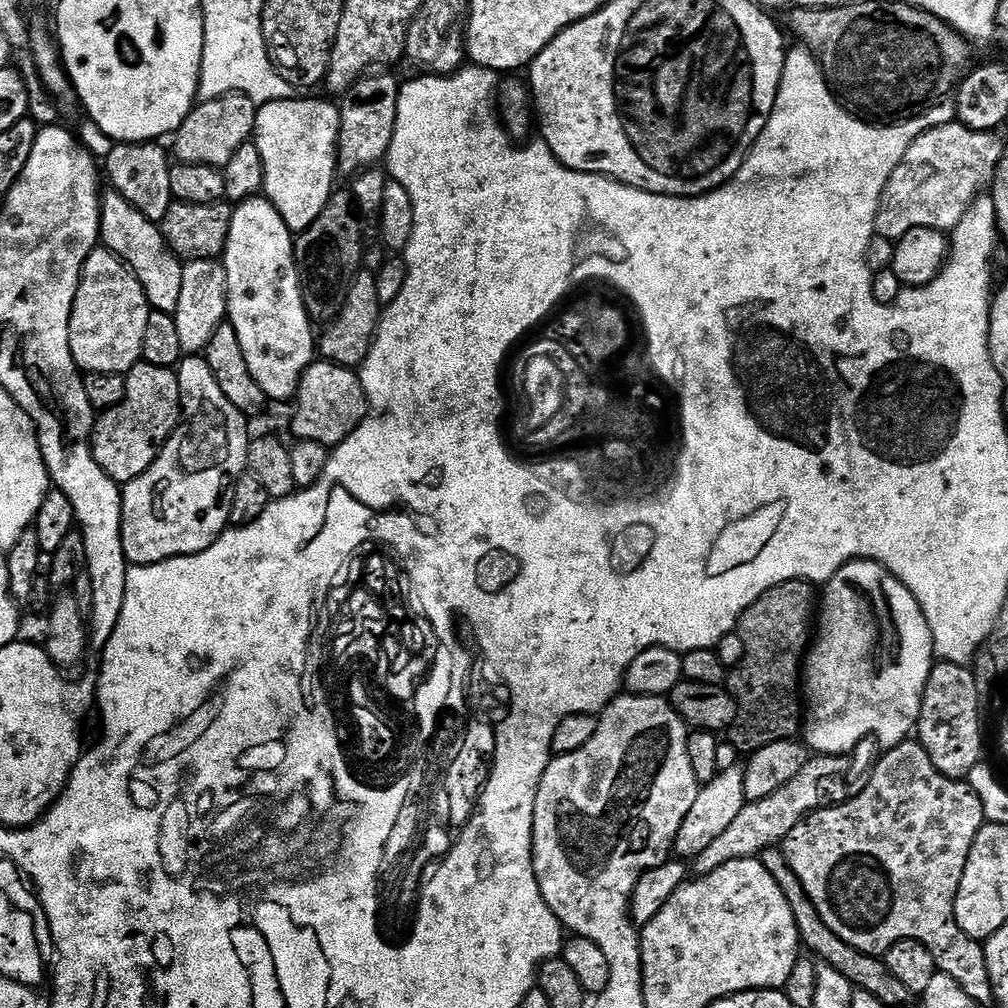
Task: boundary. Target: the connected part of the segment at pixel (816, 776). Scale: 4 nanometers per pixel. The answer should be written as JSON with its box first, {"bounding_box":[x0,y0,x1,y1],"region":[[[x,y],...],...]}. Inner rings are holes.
{"bounding_box":[695,755,848,874],"region":[[[813,755],[802,766],[802,770],[798,770],[798,774],[794,774],[794,778],[790,778],[790,782],[782,786],[782,790],[761,800],[745,803],[744,809],[738,814],[738,818],[734,818],[734,822],[730,822],[729,828],[719,838],[714,838],[714,842],[710,842],[710,846],[706,846],[702,854],[695,856],[695,871],[700,874],[713,872],[726,862],[756,858],[766,849],[777,847],[805,816],[825,807],[827,800],[824,799],[832,788],[828,779],[831,778],[832,772],[836,776],[842,775],[848,768],[846,761],[844,756]]]}

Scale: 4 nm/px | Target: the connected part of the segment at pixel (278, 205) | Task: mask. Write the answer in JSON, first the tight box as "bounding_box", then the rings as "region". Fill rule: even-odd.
{"bounding_box":[254,98,340,234],"region":[[[293,98],[291,100],[279,100],[278,102],[270,102],[262,104],[256,110],[256,130],[254,133],[254,142],[258,146],[258,154],[262,154],[262,166],[264,167],[264,190],[263,195],[274,205],[278,214],[282,216],[282,222],[286,222],[286,226],[293,234],[299,234],[307,230],[307,228],[316,221],[318,214],[322,214],[322,210],[326,206],[326,202],[334,191],[332,183],[338,180],[338,169],[336,167],[336,147],[338,146],[338,134],[340,133],[340,108],[332,105],[328,100],[299,100]]]}

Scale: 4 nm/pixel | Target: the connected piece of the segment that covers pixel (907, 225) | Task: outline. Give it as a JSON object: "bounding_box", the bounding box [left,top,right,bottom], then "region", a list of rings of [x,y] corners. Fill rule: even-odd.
{"bounding_box":[875,122,1006,242],"region":[[[959,122],[943,124],[931,128],[929,132],[924,132],[912,143],[910,150],[904,152],[904,156],[896,165],[894,174],[888,178],[888,185],[884,187],[880,209],[876,215],[875,231],[895,242],[910,234],[910,230],[933,228],[947,233],[956,228],[968,207],[983,193],[980,191],[983,188],[985,191],[996,177],[1000,156],[1006,150],[1005,145],[1000,145],[996,138],[993,133],[975,132]]]}

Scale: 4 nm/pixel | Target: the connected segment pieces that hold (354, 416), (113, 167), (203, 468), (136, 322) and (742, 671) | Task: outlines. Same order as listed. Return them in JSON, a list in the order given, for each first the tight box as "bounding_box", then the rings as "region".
[{"bounding_box":[292,362,368,446],"region":[[[314,362],[305,370],[300,380],[300,389],[294,397],[295,404],[296,409],[292,412],[293,437],[296,440],[309,440],[329,446],[335,446],[344,441],[364,421],[364,416],[368,413],[368,399],[364,396],[364,387],[359,375],[353,369],[327,362]]]},{"bounding_box":[102,142,174,222],"region":[[[116,142],[113,143],[110,154],[102,160],[107,183],[108,180],[112,183],[109,184],[111,191],[117,192],[130,206],[134,206],[134,210],[138,210],[147,220],[153,222],[163,222],[170,206],[174,203],[170,190],[172,164],[170,156],[168,160],[167,154],[159,148],[160,146],[156,142],[143,144]]]},{"bounding_box":[122,355,249,566],"region":[[[185,355],[175,373],[180,391],[180,422],[144,475],[122,488],[122,550],[132,566],[157,564],[175,556],[194,556],[210,547],[229,527],[232,491],[248,466],[249,421],[230,406],[230,398],[222,394],[222,386],[218,386],[214,370],[210,370],[203,355]]]},{"bounding_box":[70,250,150,374],"region":[[[107,250],[90,253],[80,275],[70,318],[70,350],[81,373],[126,374],[135,364],[141,363],[142,337],[146,334],[149,311],[150,305],[138,278],[123,260]]]},{"bounding_box":[726,580,817,750],"region":[[[791,580],[759,596],[741,614],[738,631],[744,643],[744,657],[726,676],[728,693],[738,709],[734,720],[737,732],[730,736],[737,749],[755,750],[761,744],[793,739],[801,731],[798,685],[802,680],[802,661],[810,644],[817,608],[817,589],[807,580]]]}]

